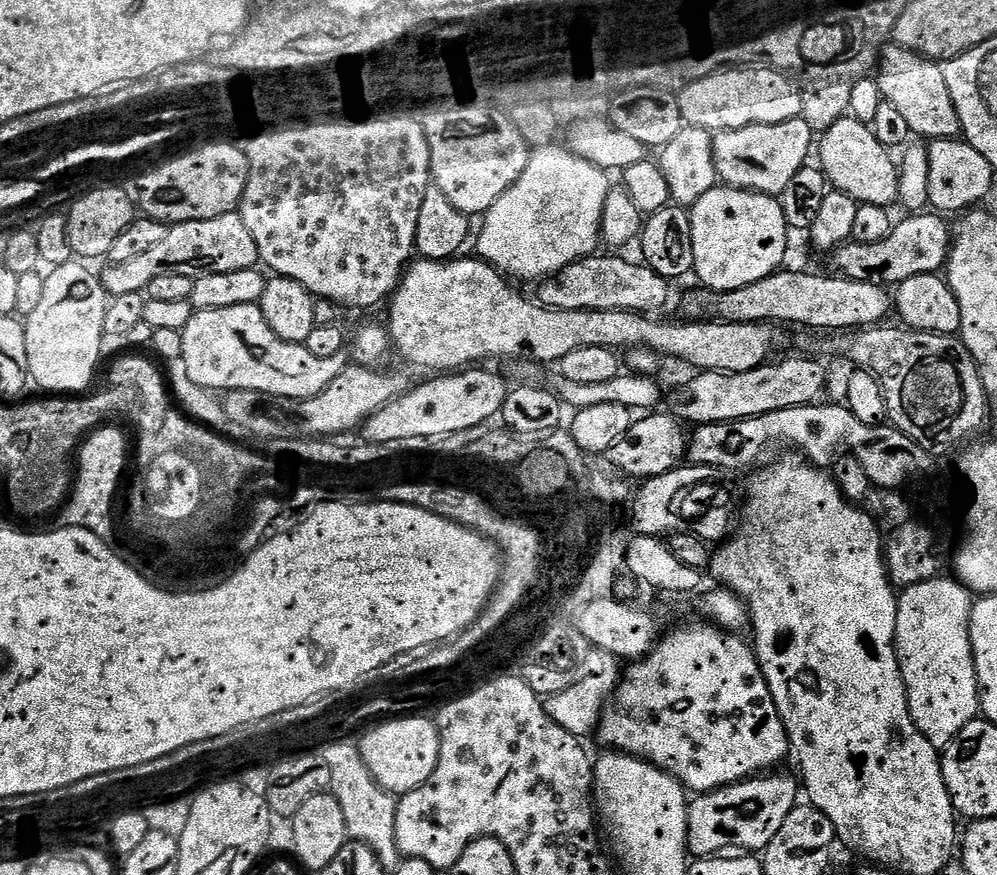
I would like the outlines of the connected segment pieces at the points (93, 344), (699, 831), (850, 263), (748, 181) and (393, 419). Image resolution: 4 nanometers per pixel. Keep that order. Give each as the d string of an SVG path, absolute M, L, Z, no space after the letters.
M69 262L53 267L44 276L42 303L26 318L24 333L26 334L26 358L28 359L28 375L31 383L45 388L48 394L80 394L92 380L96 367L100 364L100 351L106 345L104 323L106 310L110 303L108 291L104 289L101 277L91 272L84 262Z
M764 774L759 778L749 778L747 780L739 780L736 784L727 784L725 788L716 788L712 792L701 792L688 805L688 851L693 857L707 858L717 854L727 853L729 850L739 850L744 854L760 854L766 846L770 846L770 842L774 838L774 834L778 834L782 822L786 822L786 814L790 814L790 810L795 808L798 803L796 797L796 788L798 792L798 780L795 775L792 776L772 776L776 774Z
M932 210L908 214L904 218L905 220L897 219L893 223L892 233L882 238L882 242L849 242L836 249L835 271L850 280L881 286L895 286L918 274L939 273L948 263L948 249L952 246L953 233L950 231L950 224L948 228L944 221L947 219Z
M797 118L717 132L712 145L716 148L716 175L727 187L778 198L790 186L794 174L809 163L808 155L814 152L814 133L803 118Z
M472 366L459 374L444 374L439 378L428 378L425 384L409 387L385 408L378 410L362 425L363 439L370 444L402 442L406 438L426 438L430 442L437 438L457 434L479 424L488 424L504 411L509 385L504 385L500 376L483 372L483 367Z

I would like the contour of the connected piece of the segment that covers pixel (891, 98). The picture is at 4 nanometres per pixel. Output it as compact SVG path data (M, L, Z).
M889 46L885 52L879 53L878 71L874 79L878 82L885 101L906 118L913 137L925 136L924 140L931 142L950 140L961 135L958 110L954 110L950 90L946 90L943 67L937 61L905 48Z

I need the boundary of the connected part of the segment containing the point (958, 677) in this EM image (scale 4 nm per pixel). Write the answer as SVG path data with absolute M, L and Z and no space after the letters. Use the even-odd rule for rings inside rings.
M944 579L918 582L914 586L903 589L898 596L898 622L896 623L896 657L906 686L908 709L914 726L937 750L947 748L949 742L971 720L981 715L980 687L970 642L970 614L974 596L959 580Z

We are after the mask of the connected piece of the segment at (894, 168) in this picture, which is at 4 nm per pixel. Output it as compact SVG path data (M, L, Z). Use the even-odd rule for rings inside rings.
M843 116L838 122L834 122L834 126L830 126L830 130L826 130L818 140L818 156L820 152L819 167L828 178L829 185L837 192L845 192L850 198L854 198L856 203L873 204L874 206L882 206L888 208L897 203L899 194L899 174L898 164L894 159L893 153L889 149L884 148L882 142L878 142L873 129L867 124L858 122L853 116Z

